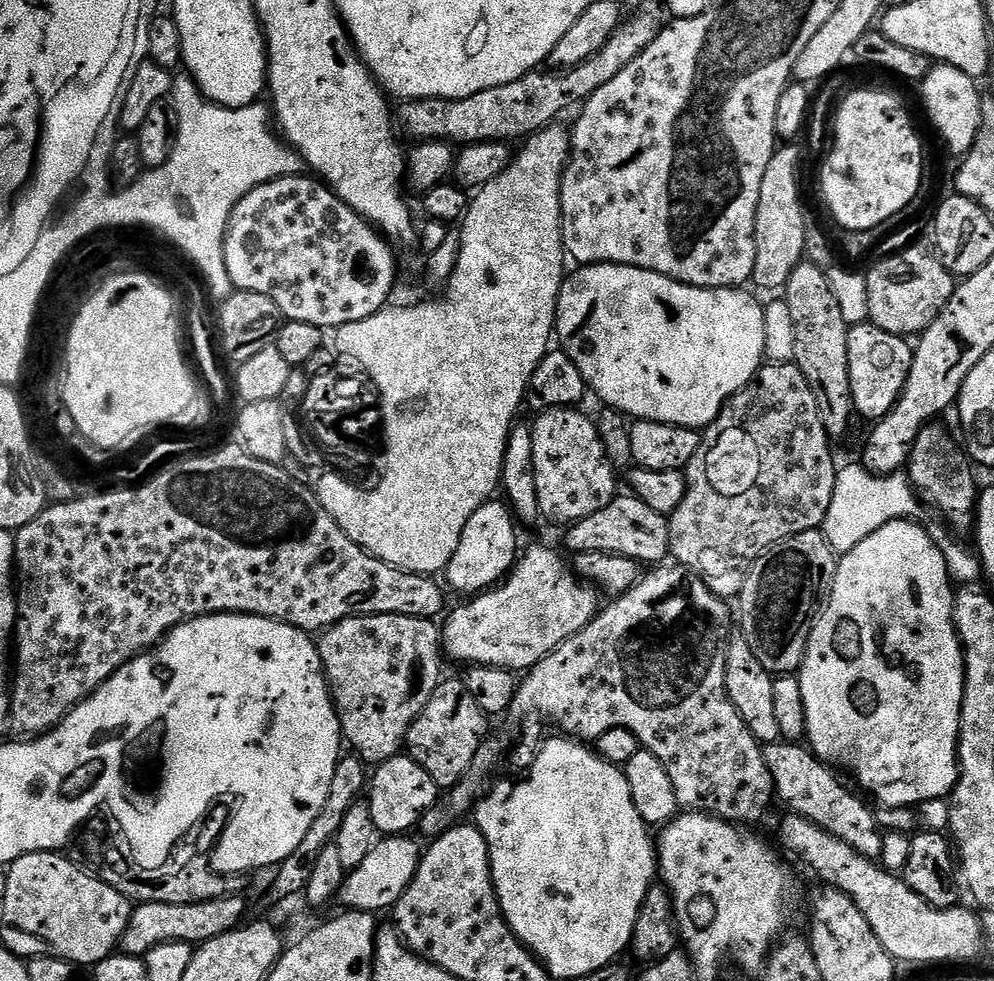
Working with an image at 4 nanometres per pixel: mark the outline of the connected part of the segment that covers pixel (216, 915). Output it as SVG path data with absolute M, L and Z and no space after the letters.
M243 895L227 896L214 902L194 902L190 906L170 906L170 902L137 903L128 919L126 930L120 935L118 948L123 955L144 957L154 946L166 942L186 942L193 946L205 944L210 938L218 938L245 923L248 904Z

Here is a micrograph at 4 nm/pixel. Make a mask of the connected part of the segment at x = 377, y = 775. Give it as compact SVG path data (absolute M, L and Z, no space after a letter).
M401 754L375 765L366 789L366 803L370 806L370 818L374 818L374 826L378 826L381 834L402 836L419 825L420 819L435 806L441 795L442 790L434 778L430 778L412 756Z

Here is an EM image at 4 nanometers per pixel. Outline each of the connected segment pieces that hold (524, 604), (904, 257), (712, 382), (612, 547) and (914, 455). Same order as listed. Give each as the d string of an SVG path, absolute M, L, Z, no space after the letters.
M532 548L521 555L504 576L502 582L479 595L473 595L461 608L447 613L448 621L442 624L442 652L445 657L457 660L463 666L490 666L506 668L517 674L527 673L542 658L546 658L566 642L578 630L586 627L601 607L602 601L597 589L585 582L552 548Z
M931 243L912 244L866 272L868 281L868 320L882 330L905 338L919 337L950 302L958 283L957 277L940 261Z
M585 264L575 269L577 272L565 279L560 287L560 300L556 303L555 335L559 347L578 366L582 378L588 384L589 393L597 396L601 405L617 408L629 418L636 420L653 420L677 424L683 428L703 430L714 423L718 414L724 409L724 402L731 398L755 378L765 363L766 322L764 321L764 304L756 301L750 293L740 288L692 288L689 284L679 284L676 280L666 278L657 272L642 270L625 264Z
M631 494L616 495L606 506L602 506L602 510L598 510L598 514L582 518L565 532L568 533L564 536L564 544L572 554L608 552L612 556L625 556L644 566L659 565L670 556L668 517L658 514L658 510L650 510L646 502Z
M940 422L924 425L910 450L906 475L912 481L917 497L927 507L929 504L938 515L944 516L945 522L954 531L971 533L976 522L978 487L976 488L976 476L972 473L974 465L958 440L957 444Z

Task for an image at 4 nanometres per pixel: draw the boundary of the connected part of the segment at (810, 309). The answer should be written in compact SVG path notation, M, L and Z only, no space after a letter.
M802 262L790 274L790 280L782 289L782 298L786 306L790 306L790 319L794 322L794 362L802 374L806 374L806 382L810 382L810 390L814 390L814 398L818 402L818 414L822 414L822 426L826 426L829 437L839 442L848 432L854 421L852 395L850 394L850 350L848 349L848 330L850 325L842 316L837 295L831 289L828 273L817 264Z

